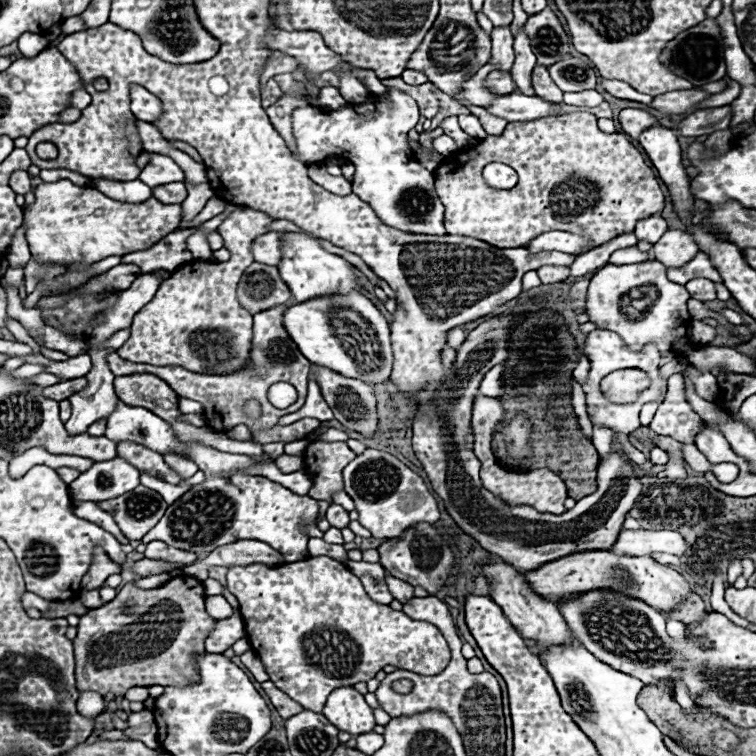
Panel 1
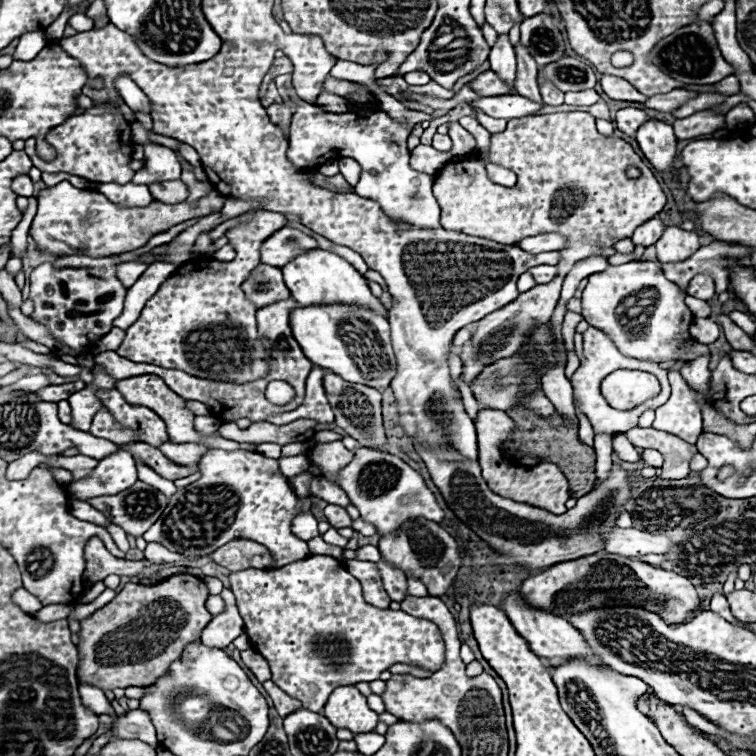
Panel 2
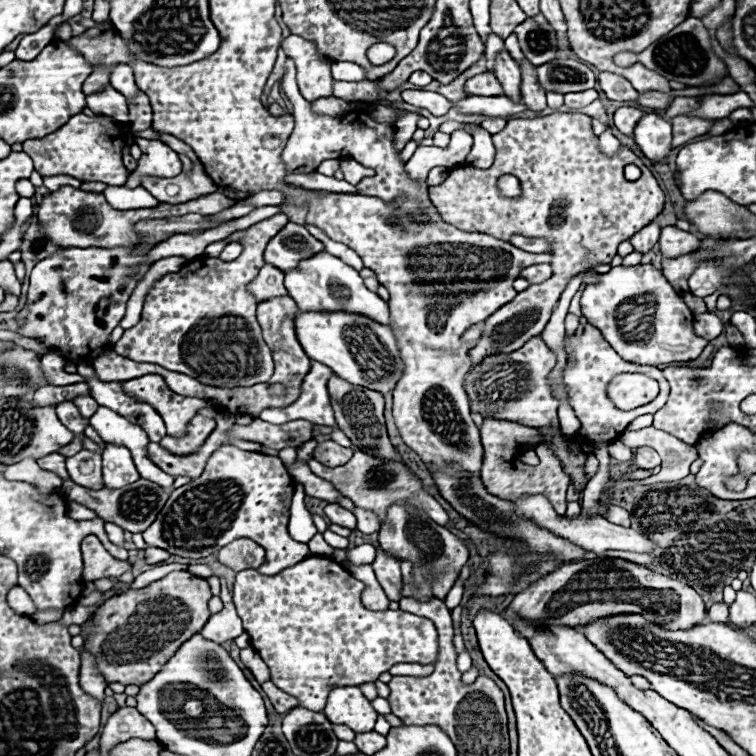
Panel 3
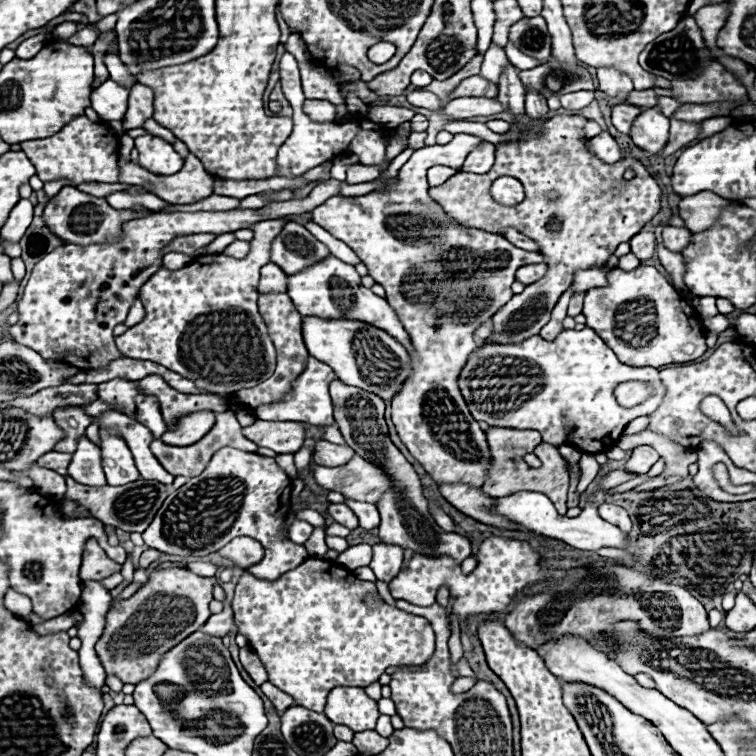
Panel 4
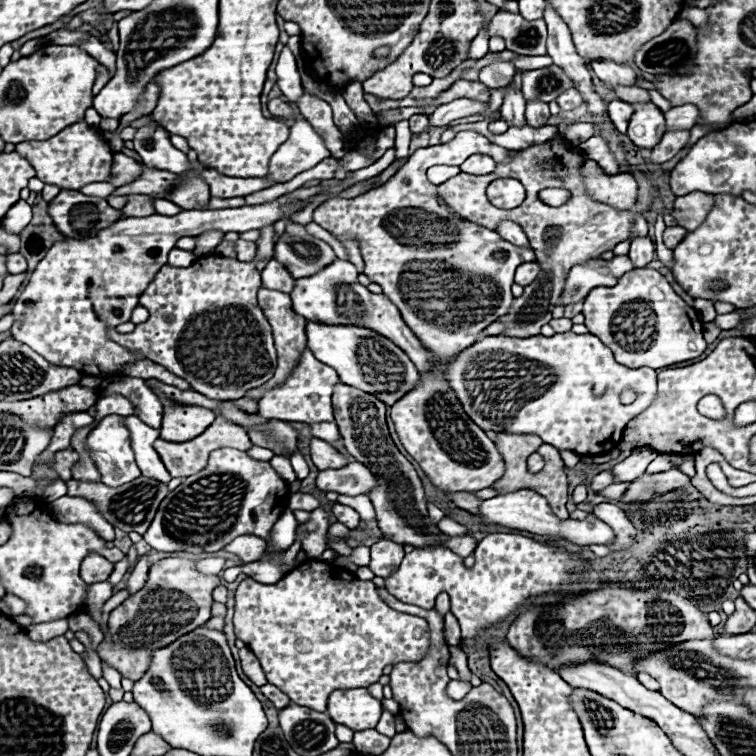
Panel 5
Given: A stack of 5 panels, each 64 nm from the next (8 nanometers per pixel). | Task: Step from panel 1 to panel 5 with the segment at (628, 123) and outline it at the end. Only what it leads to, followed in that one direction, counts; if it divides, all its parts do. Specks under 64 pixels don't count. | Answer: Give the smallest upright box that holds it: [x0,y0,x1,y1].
[608,100,634,134]

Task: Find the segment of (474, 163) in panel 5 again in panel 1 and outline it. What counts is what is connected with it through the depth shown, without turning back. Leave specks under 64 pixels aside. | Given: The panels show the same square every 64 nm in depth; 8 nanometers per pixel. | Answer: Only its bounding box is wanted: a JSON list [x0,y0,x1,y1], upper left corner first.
[458,114,488,140]

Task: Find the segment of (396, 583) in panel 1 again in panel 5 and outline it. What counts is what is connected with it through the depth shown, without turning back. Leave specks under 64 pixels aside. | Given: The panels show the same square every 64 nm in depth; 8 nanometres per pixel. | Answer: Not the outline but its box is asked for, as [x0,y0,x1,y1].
[368,540,404,578]

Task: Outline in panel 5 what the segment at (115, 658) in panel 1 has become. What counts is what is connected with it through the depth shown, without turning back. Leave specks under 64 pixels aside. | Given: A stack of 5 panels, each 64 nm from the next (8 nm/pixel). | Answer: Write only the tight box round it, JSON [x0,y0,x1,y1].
[98,558,222,680]

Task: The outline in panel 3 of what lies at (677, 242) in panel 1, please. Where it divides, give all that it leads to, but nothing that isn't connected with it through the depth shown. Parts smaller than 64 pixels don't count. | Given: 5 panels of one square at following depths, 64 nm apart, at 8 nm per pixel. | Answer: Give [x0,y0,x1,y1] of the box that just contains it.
[660,226,698,256]

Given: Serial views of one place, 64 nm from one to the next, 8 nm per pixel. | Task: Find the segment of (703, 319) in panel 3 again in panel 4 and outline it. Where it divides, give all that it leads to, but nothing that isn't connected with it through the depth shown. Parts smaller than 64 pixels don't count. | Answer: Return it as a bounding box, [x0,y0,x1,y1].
[702,314,732,332]

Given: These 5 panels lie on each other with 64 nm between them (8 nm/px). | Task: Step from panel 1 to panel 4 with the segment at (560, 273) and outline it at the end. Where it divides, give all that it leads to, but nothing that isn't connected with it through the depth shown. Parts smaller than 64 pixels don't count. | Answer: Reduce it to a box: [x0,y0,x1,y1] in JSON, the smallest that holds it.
[516,264,546,286]

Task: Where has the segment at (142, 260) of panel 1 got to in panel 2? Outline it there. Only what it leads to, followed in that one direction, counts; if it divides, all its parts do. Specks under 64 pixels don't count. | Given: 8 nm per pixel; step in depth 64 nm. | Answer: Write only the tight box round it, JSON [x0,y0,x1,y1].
[156,212,222,264]

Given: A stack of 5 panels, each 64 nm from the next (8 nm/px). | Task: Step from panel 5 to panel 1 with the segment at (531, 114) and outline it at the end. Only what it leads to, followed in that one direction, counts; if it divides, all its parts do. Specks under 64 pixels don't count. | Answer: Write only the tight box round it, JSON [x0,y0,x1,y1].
[512,30,536,96]

